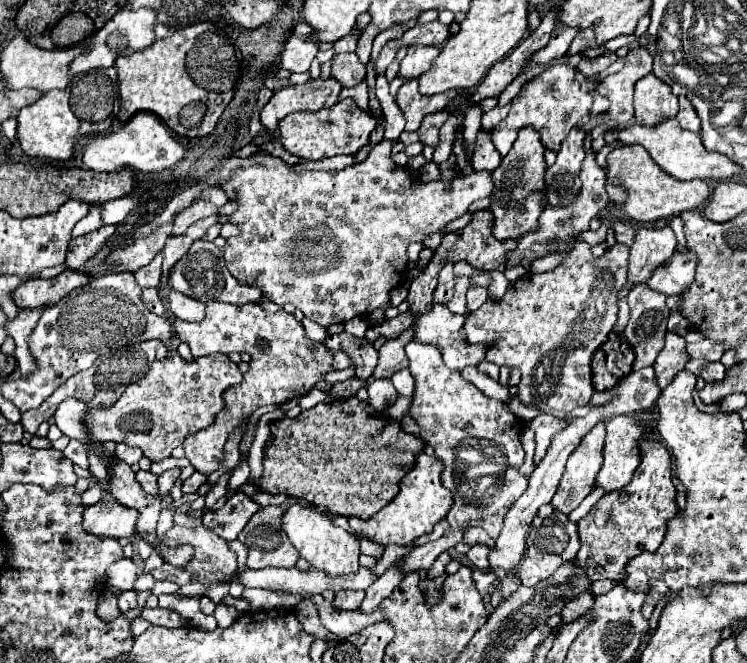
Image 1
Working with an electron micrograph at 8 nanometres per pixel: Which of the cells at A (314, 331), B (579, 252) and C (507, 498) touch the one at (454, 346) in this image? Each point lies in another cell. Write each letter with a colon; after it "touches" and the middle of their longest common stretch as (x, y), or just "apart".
A: apart
B: touches (483, 342)
C: touches (441, 354)

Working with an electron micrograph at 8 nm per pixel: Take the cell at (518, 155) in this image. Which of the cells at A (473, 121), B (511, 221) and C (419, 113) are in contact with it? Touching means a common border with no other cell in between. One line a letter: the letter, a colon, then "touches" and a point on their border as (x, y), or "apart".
A: apart
B: touches (500, 203)
C: apart

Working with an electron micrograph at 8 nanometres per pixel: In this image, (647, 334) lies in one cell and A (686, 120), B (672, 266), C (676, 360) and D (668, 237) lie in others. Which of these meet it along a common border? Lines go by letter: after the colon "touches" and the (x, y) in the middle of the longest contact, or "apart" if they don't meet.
A: apart
B: touches (656, 290)
C: touches (661, 349)
D: touches (634, 286)

